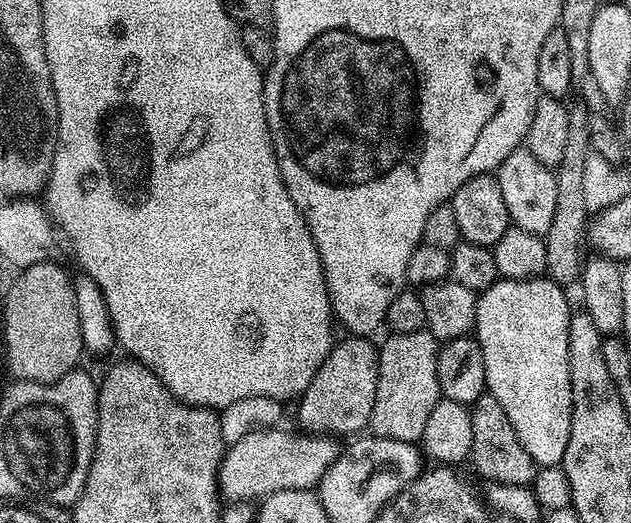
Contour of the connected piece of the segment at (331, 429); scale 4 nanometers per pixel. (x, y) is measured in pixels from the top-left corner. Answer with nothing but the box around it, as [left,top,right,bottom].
[297,335,379,439]

